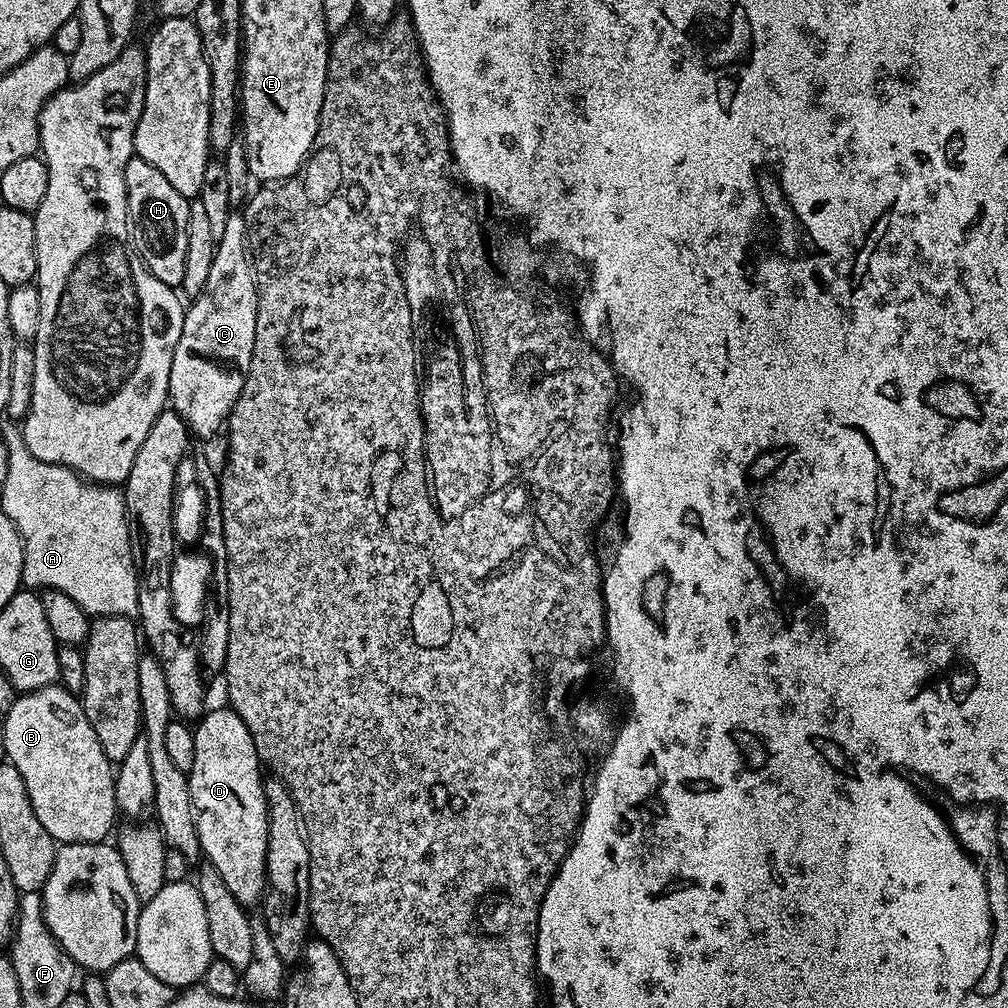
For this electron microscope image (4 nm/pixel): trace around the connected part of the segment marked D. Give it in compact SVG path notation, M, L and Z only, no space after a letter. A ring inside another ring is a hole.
M230 706L224 708L216 708L205 711L204 715L199 717L198 723L194 728L194 766L188 774L188 785L190 786L190 802L194 810L194 822L198 830L198 842L200 843L200 851L203 859L207 863L214 866L214 870L218 870L218 874L222 874L222 882L226 882L226 887L230 889L230 894L234 894L234 898L238 898L238 902L245 906L251 904L259 905L261 903L265 887L268 883L266 878L266 846L268 845L268 803L266 802L266 794L264 793L265 773L260 773L262 769L262 761L258 750L254 746L254 738L250 734L250 730L246 730L246 722L242 722L242 718Z

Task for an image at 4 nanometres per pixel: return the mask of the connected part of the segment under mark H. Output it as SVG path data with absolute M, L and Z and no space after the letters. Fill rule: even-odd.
M133 155L130 162L126 162L126 194L128 195L128 231L132 238L132 246L140 255L149 272L154 274L162 282L166 282L174 289L180 288L182 282L182 270L186 270L186 222L188 221L189 197L178 194L166 177L150 162L143 160L141 156Z

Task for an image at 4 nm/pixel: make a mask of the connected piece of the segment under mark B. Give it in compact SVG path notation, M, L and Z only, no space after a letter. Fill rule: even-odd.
M59 683L51 684L45 688L39 688L37 692L26 692L17 695L14 706L10 706L10 710L3 713L2 726L6 730L6 760L7 763L13 764L18 770L18 774L22 774L22 782L26 782L26 794L30 794L30 802L34 806L34 814L38 814L38 822L42 822L42 826L46 826L48 833L53 836L60 844L95 844L98 836L96 836L96 764L102 766L109 763L106 754L102 750L102 746L98 742L98 734L94 734L94 726L90 726L90 722L84 713L83 703L73 693L67 692L65 688L61 688Z

